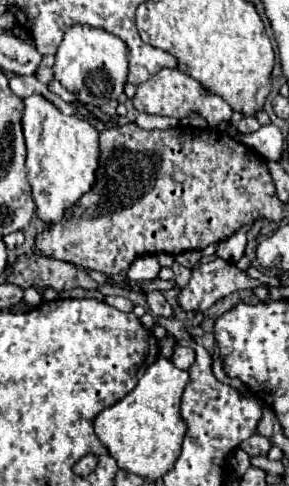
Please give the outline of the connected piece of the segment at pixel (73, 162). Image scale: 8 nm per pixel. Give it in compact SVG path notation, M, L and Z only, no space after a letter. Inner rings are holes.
M29 96L23 100L25 102L25 114L23 114L23 132L27 140L27 180L31 184L33 200L35 200L35 214L41 218L45 224L59 224L65 216L65 210L75 206L77 200L89 192L95 184L95 172L99 168L99 132L95 126L87 122L87 118L73 114L65 116L49 104L43 96Z

